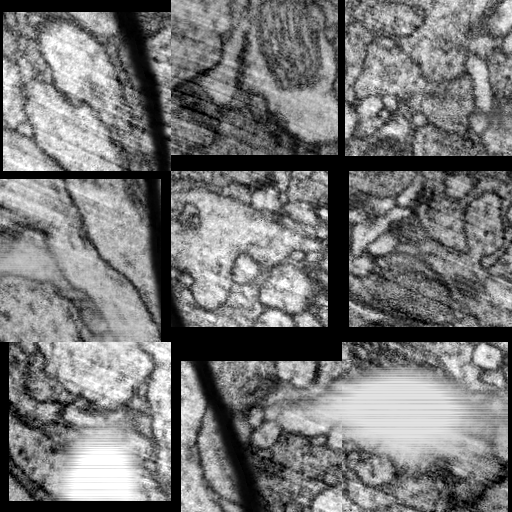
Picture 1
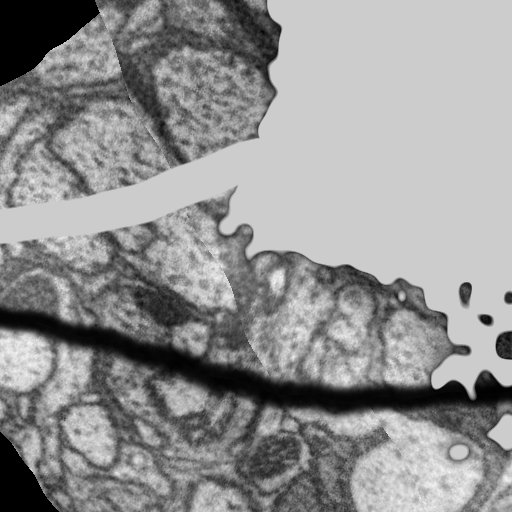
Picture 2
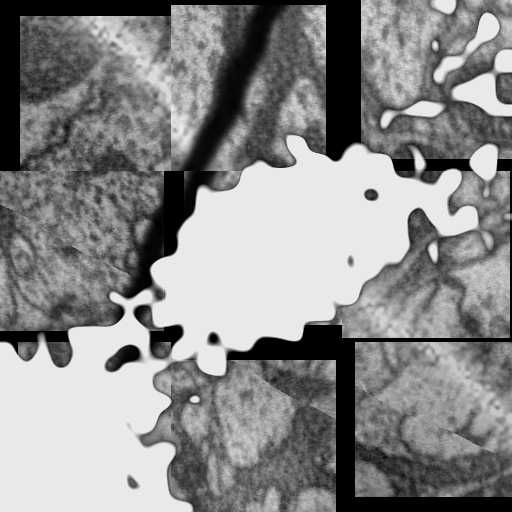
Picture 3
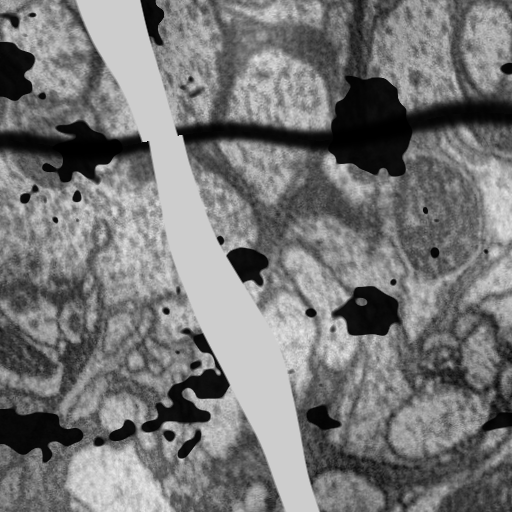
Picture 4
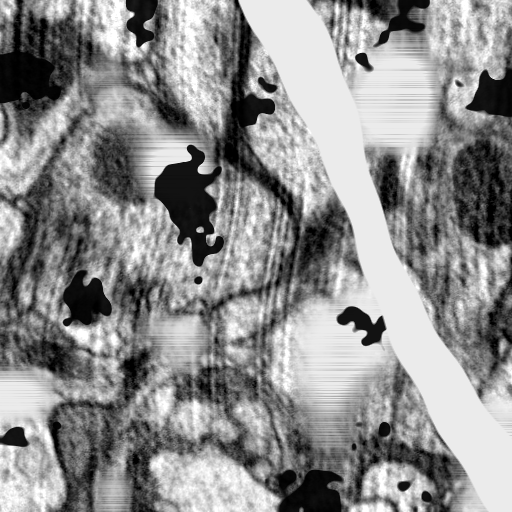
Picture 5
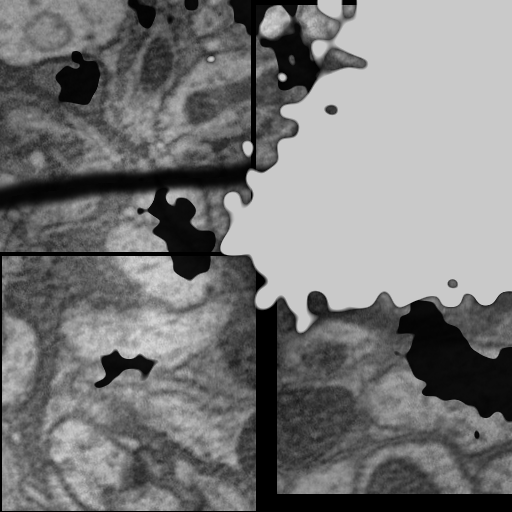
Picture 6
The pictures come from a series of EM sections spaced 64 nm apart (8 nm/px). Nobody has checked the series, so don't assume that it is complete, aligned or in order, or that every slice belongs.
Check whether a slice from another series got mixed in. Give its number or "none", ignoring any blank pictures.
1

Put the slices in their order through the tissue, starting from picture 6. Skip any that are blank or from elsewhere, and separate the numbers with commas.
6, 5, 4, 3, 2

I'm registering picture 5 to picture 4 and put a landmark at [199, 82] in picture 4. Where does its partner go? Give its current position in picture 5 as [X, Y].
[217, 53]

